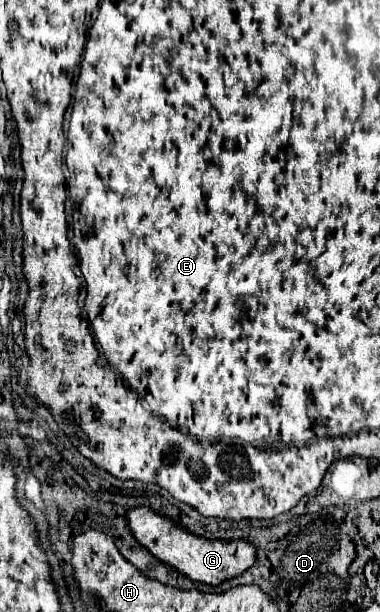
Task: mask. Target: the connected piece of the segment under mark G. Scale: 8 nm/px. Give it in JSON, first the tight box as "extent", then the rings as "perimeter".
{"extent":[126,506,256,584],"perimeter":[[[136,506],[126,512],[128,528],[132,536],[142,544],[152,556],[156,556],[160,562],[176,568],[178,572],[186,574],[194,582],[204,582],[204,584],[220,584],[224,580],[236,578],[242,572],[246,572],[254,560],[256,560],[256,548],[246,542],[246,540],[206,540],[190,534],[188,530],[176,526],[174,522],[166,520],[164,516],[152,512],[146,506]]]}

